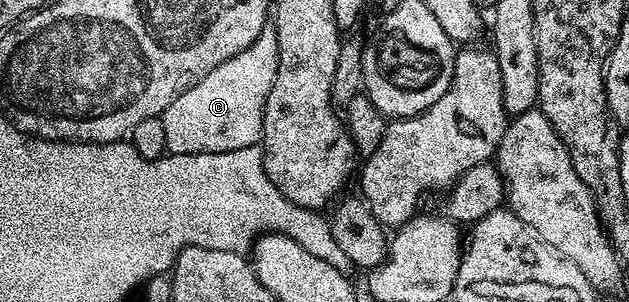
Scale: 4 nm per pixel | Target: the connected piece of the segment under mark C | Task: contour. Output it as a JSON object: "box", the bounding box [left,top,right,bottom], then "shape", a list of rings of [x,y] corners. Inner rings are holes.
{"box":[160,24,278,154],"shape":[[[267,24],[244,52],[212,68],[208,76],[168,104],[160,116],[165,149],[172,154],[211,154],[258,146],[262,141],[264,104],[276,80],[277,67],[278,37],[273,25]]]}

